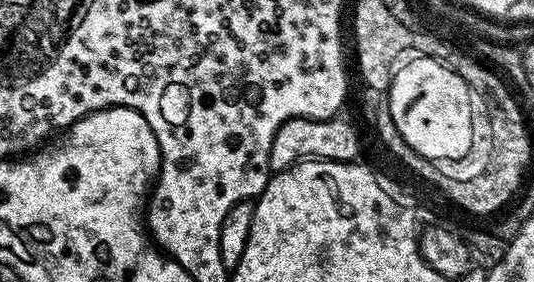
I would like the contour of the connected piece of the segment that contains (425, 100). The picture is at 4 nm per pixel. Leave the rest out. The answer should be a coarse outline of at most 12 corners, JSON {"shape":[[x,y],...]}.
{"shape":[[438,58],[394,71],[385,105],[436,163],[475,142],[471,87]]}

